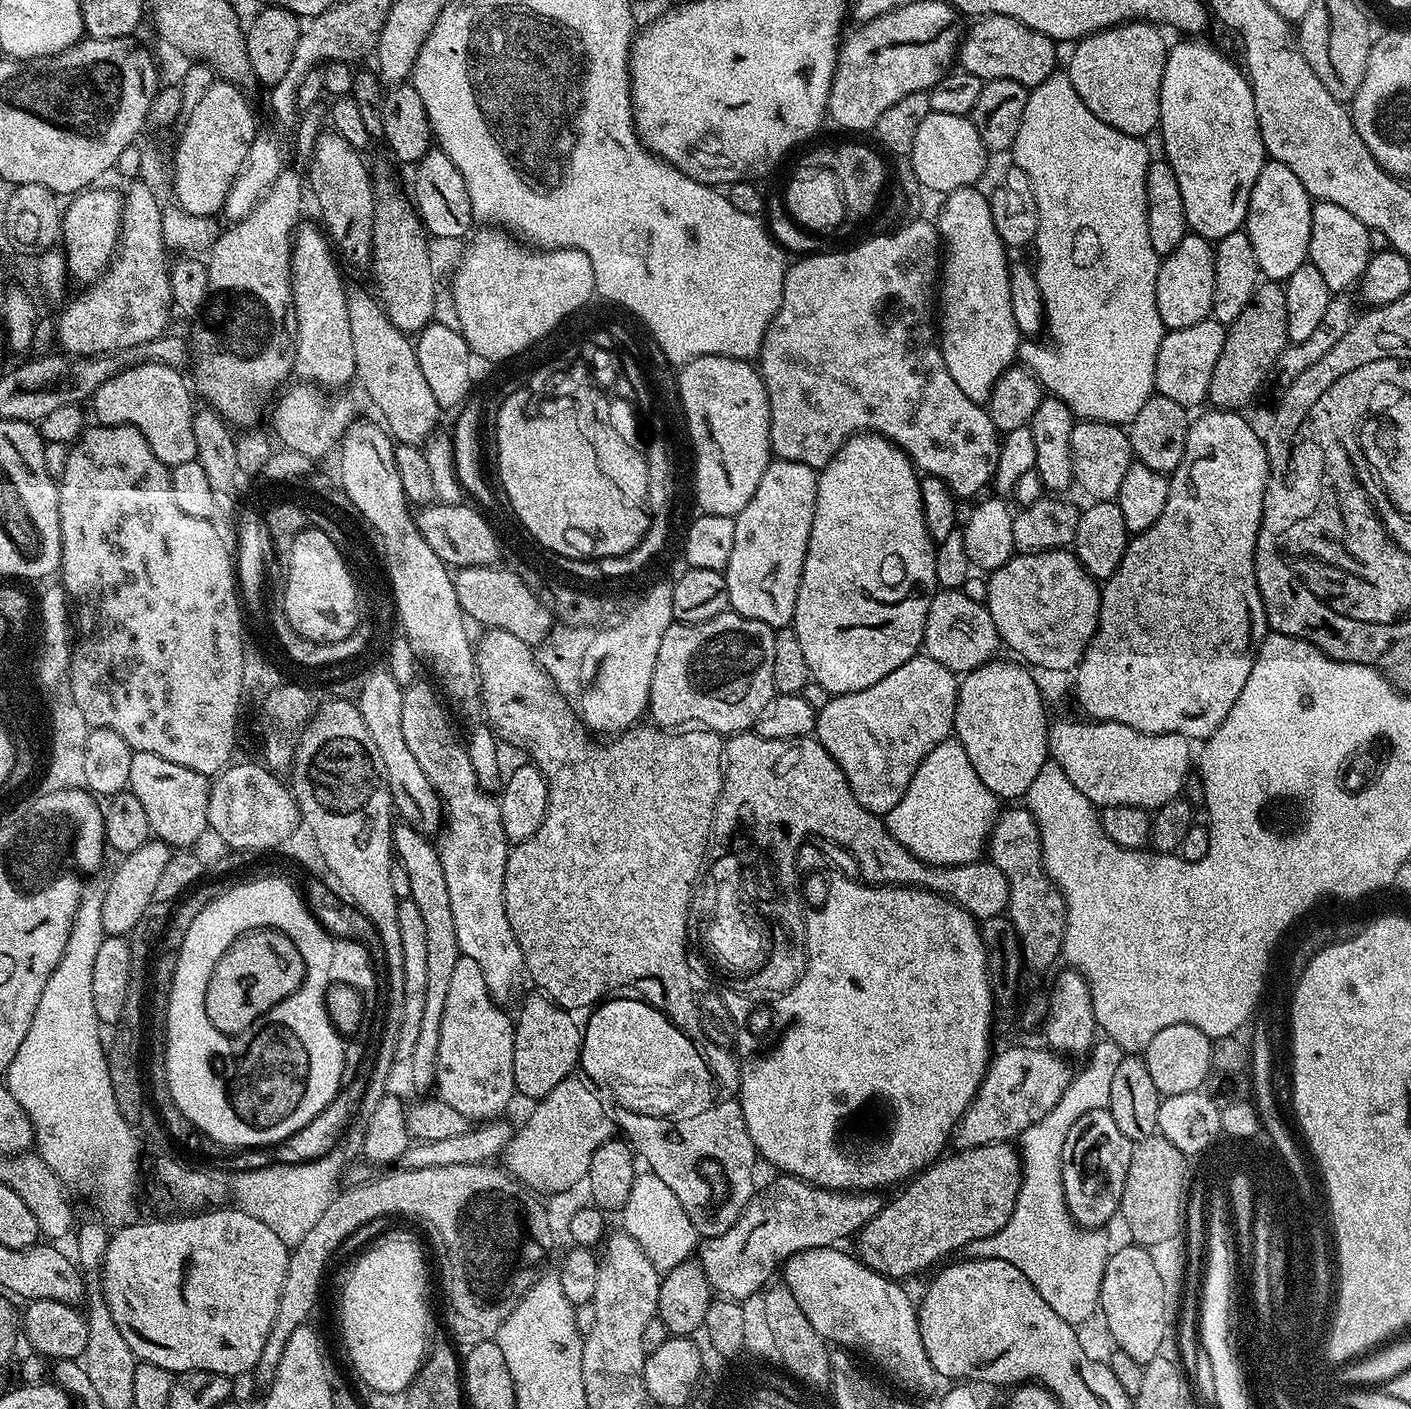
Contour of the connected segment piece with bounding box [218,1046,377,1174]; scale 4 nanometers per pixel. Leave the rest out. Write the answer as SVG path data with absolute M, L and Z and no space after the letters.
M370 1046L361 1054L360 1061L356 1064L356 1073L353 1076L351 1073L341 1083L332 1101L314 1118L310 1118L310 1122L306 1122L302 1130L290 1134L275 1146L262 1144L259 1148L245 1148L233 1151L231 1154L224 1154L228 1156L221 1158L220 1164L218 1163L219 1171L225 1174L235 1174L242 1171L262 1170L263 1167L269 1167L272 1164L300 1164L326 1155L334 1145L341 1141L341 1137L344 1136L348 1125L357 1115L357 1109L365 1099L366 1088L372 1084L371 1074L374 1073L376 1051L375 1047Z

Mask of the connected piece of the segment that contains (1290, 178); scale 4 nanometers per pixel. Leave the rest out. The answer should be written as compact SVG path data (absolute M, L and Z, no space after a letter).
M1273 159L1262 166L1258 182L1254 182L1254 190L1250 190L1246 231L1265 281L1287 282L1290 274L1308 260L1313 203L1306 186L1298 182L1290 166Z

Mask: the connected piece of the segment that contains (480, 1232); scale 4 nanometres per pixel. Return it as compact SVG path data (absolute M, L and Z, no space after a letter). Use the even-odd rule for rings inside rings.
M491 1163L487 1164L467 1164L466 1166L430 1166L429 1168L405 1168L401 1167L400 1172L392 1172L396 1170L388 1170L385 1176L377 1175L375 1178L367 1180L365 1184L354 1184L345 1187L345 1192L337 1191L329 1202L328 1207L323 1211L322 1218L319 1219L311 1231L307 1232L306 1238L302 1239L297 1246L291 1249L288 1257L288 1265L286 1266L286 1278L282 1278L282 1294L278 1302L278 1314L274 1314L274 1326L270 1326L270 1334L266 1338L266 1346L262 1346L262 1358L256 1364L255 1371L261 1372L265 1378L271 1378L276 1375L276 1367L282 1358L282 1350L286 1350L286 1341L290 1338L290 1334L294 1334L294 1330L309 1321L308 1315L312 1312L312 1307L316 1304L316 1299L320 1296L320 1283L324 1280L324 1267L328 1264L328 1259L336 1252L336 1247L343 1240L348 1240L355 1234L359 1228L364 1228L367 1224L372 1224L375 1220L380 1220L383 1216L413 1216L416 1220L424 1223L426 1231L432 1235L432 1248L437 1252L436 1260L440 1263L440 1288L444 1291L444 1300L448 1303L448 1308L452 1313L448 1316L448 1328L452 1331L451 1339L457 1345L471 1346L478 1342L486 1342L487 1340L495 1340L496 1332L502 1326L502 1322L506 1322L506 1318L510 1318L510 1314L518 1306L520 1299L531 1290L532 1285L538 1279L540 1267L544 1264L544 1259L548 1256L548 1251L552 1248L552 1224L548 1221L548 1212L540 1205L541 1197L533 1192L531 1188L527 1188L525 1184L515 1180L509 1172L505 1172L503 1167L494 1167Z

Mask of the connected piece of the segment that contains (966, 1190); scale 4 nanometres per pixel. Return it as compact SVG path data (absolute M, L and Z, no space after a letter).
M1005 1142L953 1153L928 1165L897 1200L889 1204L887 1201L871 1222L860 1229L854 1240L855 1251L865 1266L889 1278L912 1276L935 1260L943 1261L959 1253L970 1242L1002 1230L1010 1222L1020 1189L1019 1151Z

